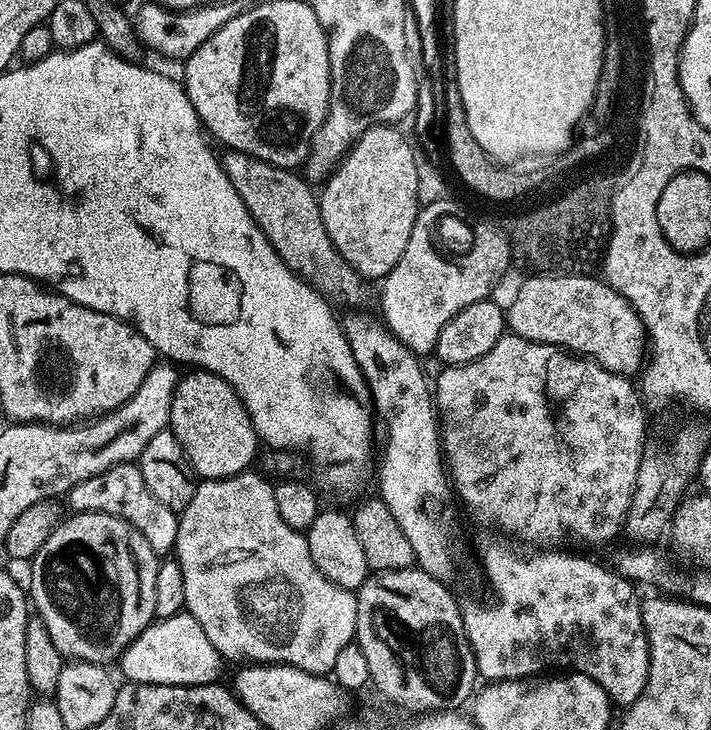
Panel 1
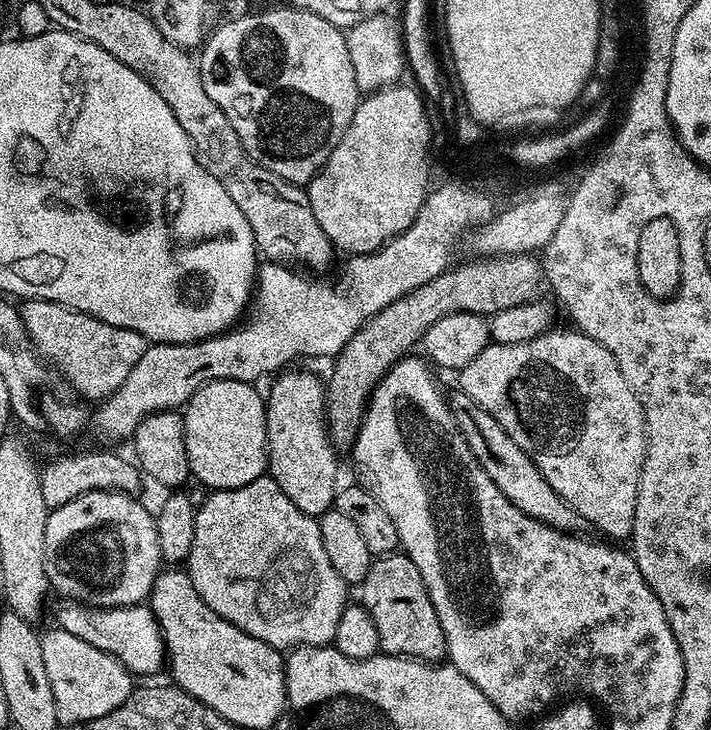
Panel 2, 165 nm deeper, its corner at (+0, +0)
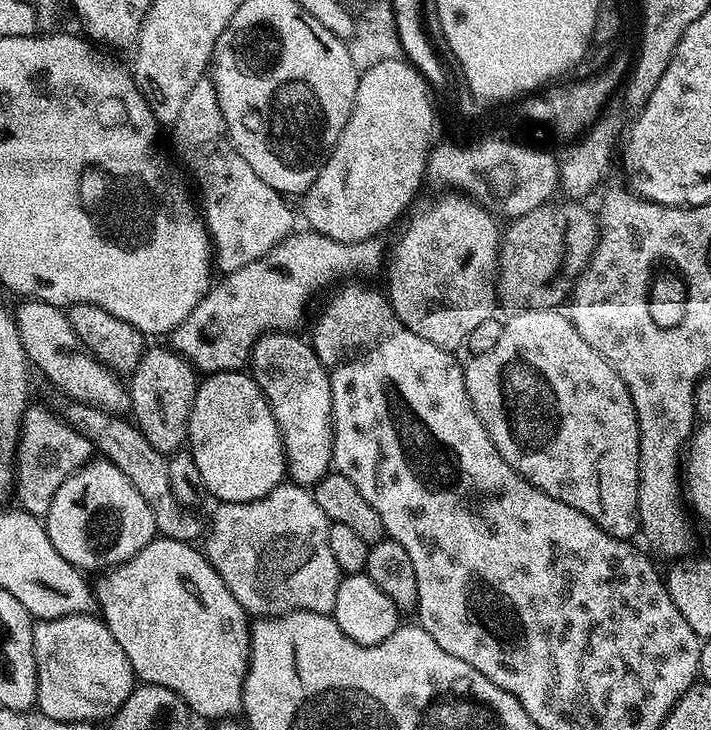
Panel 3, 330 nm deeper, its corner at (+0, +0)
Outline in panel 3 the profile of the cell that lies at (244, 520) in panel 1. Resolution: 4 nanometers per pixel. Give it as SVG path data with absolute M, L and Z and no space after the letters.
M285 482L260 500L233 504L220 502L215 507L216 513L212 516L212 524L210 520L202 548L222 582L226 582L226 590L238 598L249 617L281 616L287 612L331 613L342 573L330 551L330 521L305 485Z

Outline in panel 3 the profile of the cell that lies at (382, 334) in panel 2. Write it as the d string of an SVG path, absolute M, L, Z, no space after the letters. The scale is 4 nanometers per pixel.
M549 202L538 206L538 210L530 210L530 214L522 214L511 221L509 228L503 229L500 238L500 254L494 265L496 282L496 299L513 313L526 310L542 310L543 308L559 309L569 299L572 285L576 283L596 249L596 241L600 238L598 216L595 211L583 208L580 202Z

